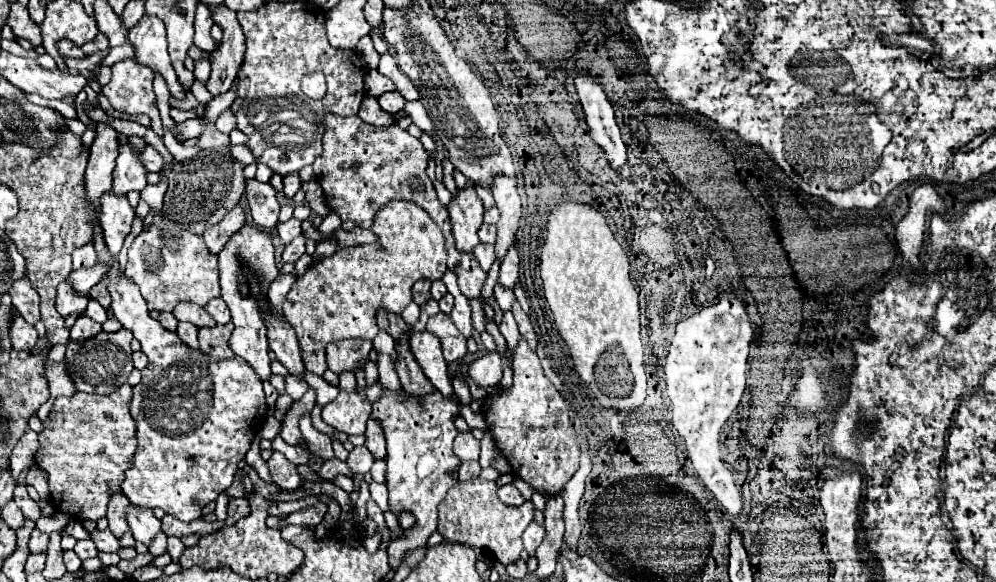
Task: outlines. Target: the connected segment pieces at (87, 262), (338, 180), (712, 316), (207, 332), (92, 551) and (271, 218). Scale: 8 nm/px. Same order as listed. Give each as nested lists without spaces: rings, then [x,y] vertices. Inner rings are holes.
[[[90,241],[88,245],[76,249],[76,251],[72,253],[72,259],[74,259],[74,269],[82,269],[82,267],[96,265],[98,259],[96,259],[96,251],[94,251],[94,243]]]
[[[358,115],[352,117],[326,117],[326,133],[324,133],[324,151],[314,161],[314,173],[318,183],[324,189],[326,205],[340,215],[340,219],[354,221],[356,227],[368,229],[372,225],[376,209],[380,209],[386,201],[398,197],[406,201],[414,201],[420,205],[432,221],[440,227],[446,237],[448,251],[448,269],[458,275],[458,287],[468,299],[478,299],[486,273],[480,269],[478,261],[474,261],[472,253],[462,253],[454,245],[454,237],[450,233],[450,219],[446,207],[438,201],[432,181],[426,175],[428,153],[422,143],[400,129],[398,125],[376,129],[364,123]]]
[[[732,297],[680,321],[676,325],[672,349],[668,351],[674,427],[680,435],[684,435],[686,449],[690,459],[694,459],[698,477],[734,517],[738,517],[742,511],[742,495],[732,479],[732,473],[720,459],[718,435],[742,399],[752,337],[754,329],[744,305]]]
[[[214,325],[214,327],[204,327],[198,333],[198,341],[200,341],[200,351],[218,357],[218,359],[226,359],[226,357],[234,357],[232,349],[228,347],[228,339],[232,333],[234,325]]]
[[[84,539],[84,541],[78,541],[78,543],[76,543],[74,553],[76,553],[80,559],[88,559],[88,557],[96,557],[96,555],[98,555],[98,549],[92,545],[90,539]]]
[[[250,179],[246,185],[246,199],[250,203],[254,223],[264,229],[274,229],[280,211],[274,187],[270,183],[260,183],[256,179]]]

